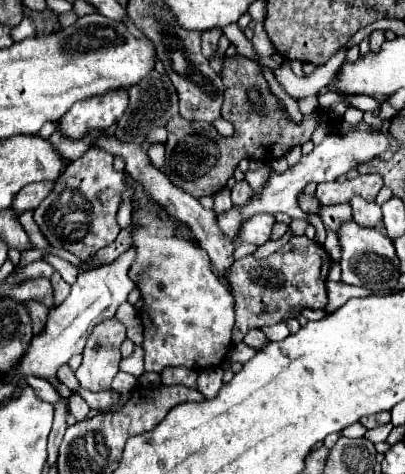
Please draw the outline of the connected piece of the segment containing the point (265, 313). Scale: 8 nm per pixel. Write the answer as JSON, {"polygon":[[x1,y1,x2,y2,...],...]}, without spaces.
{"polygon":[[304,235,292,237,270,257,256,259,246,255,234,261,228,275,228,285,236,299,236,325,232,331,232,343,240,343,250,329,262,329,266,325,294,319,302,309,326,307,326,275,330,267,332,259,326,249]]}

